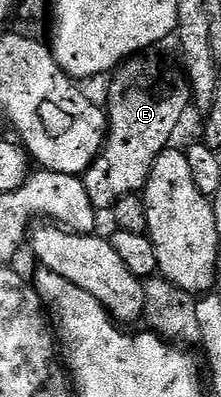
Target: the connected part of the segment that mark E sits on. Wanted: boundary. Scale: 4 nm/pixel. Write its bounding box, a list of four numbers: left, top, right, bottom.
[83,59,191,211]

